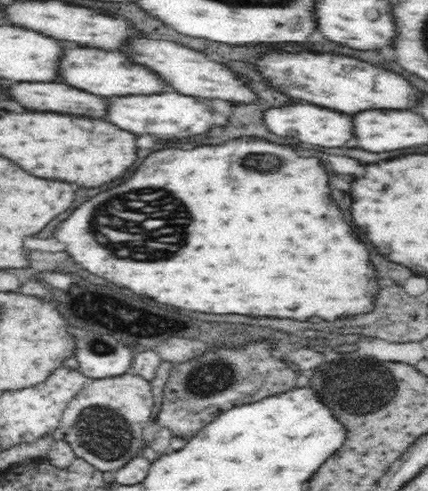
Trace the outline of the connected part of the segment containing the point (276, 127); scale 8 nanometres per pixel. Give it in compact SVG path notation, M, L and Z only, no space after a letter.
M294 104L294 106L280 106L280 108L268 108L262 114L262 126L272 132L274 136L280 138L298 138L300 142L306 144L316 144L316 146L326 146L326 148L336 148L350 140L350 120L336 114L336 112L326 112L322 108L314 108L312 104Z

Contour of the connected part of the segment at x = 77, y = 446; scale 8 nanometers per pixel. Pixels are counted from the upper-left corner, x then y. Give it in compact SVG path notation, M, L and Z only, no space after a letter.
M127 370L118 376L91 379L70 401L53 434L58 440L68 441L76 456L98 471L120 471L135 458L144 456L142 436L146 436L146 422L154 408L154 394L150 388L152 386L146 377Z

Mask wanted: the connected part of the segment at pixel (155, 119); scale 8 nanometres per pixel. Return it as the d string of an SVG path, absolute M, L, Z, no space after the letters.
M174 92L152 96L112 96L104 100L104 120L134 134L150 134L154 138L184 138L204 132L212 124L220 122L212 114L206 114L198 104L194 104L194 100L195 97L188 98Z

